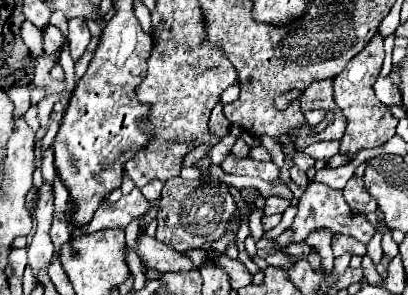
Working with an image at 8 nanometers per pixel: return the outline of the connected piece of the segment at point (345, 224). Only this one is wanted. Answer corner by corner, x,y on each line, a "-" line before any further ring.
313,182
307,186
305,194
301,196
299,200
299,212
295,216
295,222
291,228
287,228
277,240
275,240
275,248
287,248
289,244
295,244
295,242
305,242
305,238
313,232
313,230
319,230
319,228
325,228
333,234
345,234
345,236
353,236
361,242
369,242
371,236
375,234
375,228
365,220
365,216
349,216
349,204
345,202
343,198
343,192
341,190
333,190
325,184
319,184
319,182

